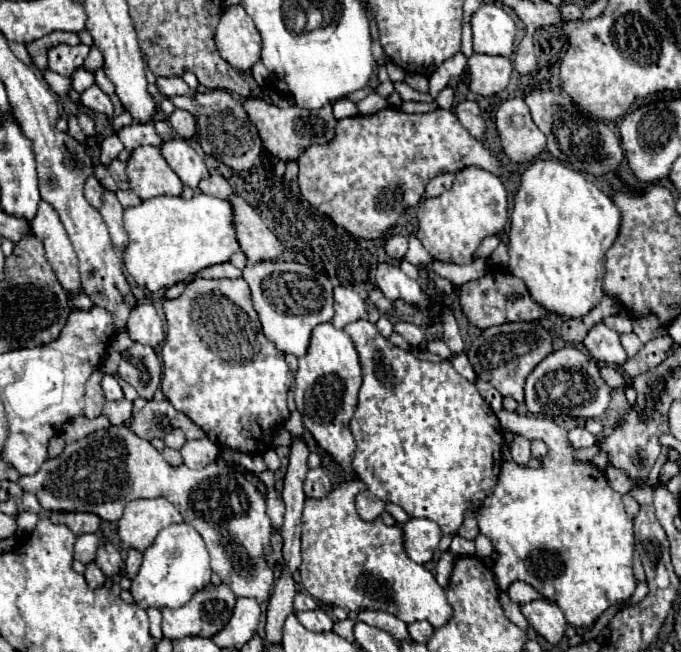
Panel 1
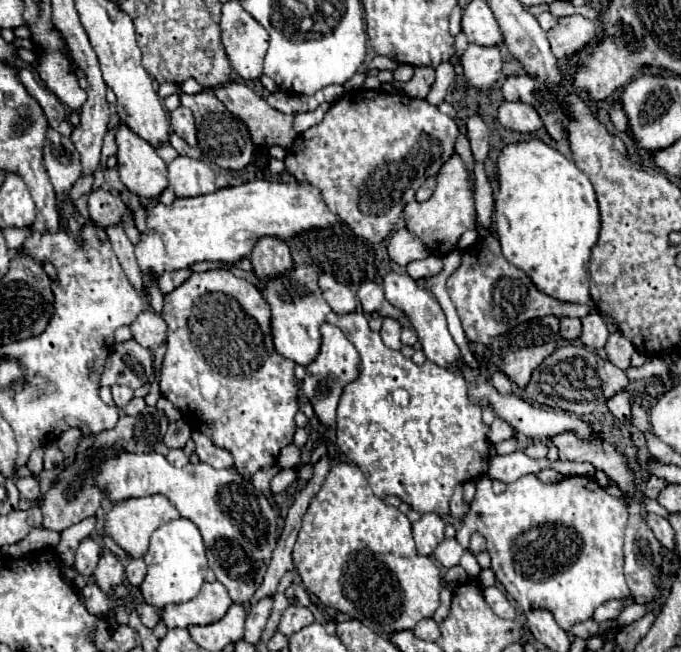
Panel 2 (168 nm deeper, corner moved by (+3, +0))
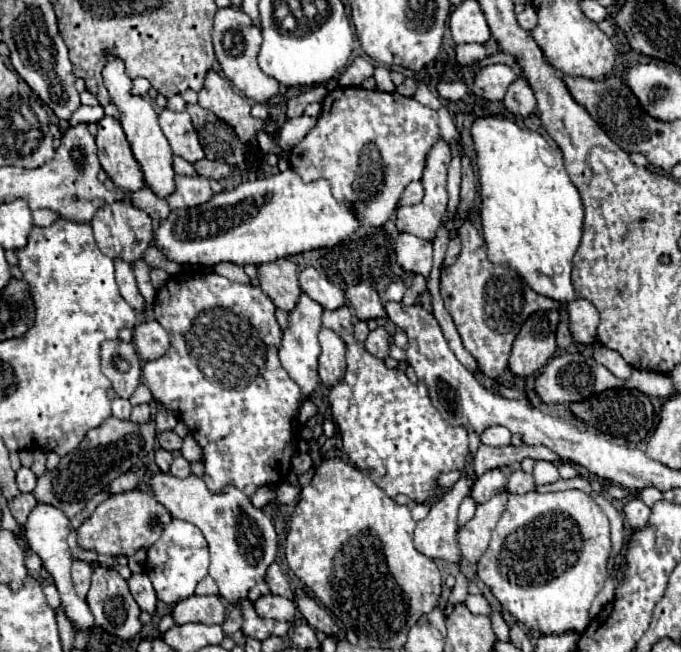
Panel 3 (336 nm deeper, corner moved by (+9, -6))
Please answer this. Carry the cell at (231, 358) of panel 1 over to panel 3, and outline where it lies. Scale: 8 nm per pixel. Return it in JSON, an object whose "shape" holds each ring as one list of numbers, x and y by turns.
{"shape":[[181,272,181,274,171,276,165,282,165,286,159,288,153,310,155,310,157,322,171,334,171,348,159,360,147,362,143,366,143,382,145,382,145,386,149,386,155,400,159,400,171,412,179,414,181,420,185,420,185,424,189,426,189,432,195,436,195,440,203,448,203,464,205,464,203,480,205,480,207,488,211,488,211,492,221,492,225,486,235,486,251,498,255,494,255,490,261,488,261,486,283,484,287,480,289,472,291,472,291,458,293,458,293,454,297,450,297,442,299,442,297,414,299,414,299,406,301,406,301,388,299,388,299,384,295,384,295,380,289,378,289,374,285,372,285,368,279,362,279,344,281,344,283,332,281,332,281,328,275,320,275,304,271,302,271,298,261,288,255,288,251,284,231,282,231,280,227,280,227,278,223,278,215,272,203,272,203,274]]}

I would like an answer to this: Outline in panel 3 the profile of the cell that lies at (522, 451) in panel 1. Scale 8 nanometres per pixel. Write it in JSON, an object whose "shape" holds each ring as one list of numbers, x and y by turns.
{"shape":[[489,470,475,480,475,484,471,486,469,498,473,498,475,504,483,504,491,500,495,494,503,492,505,484,507,484,507,476,501,470]]}

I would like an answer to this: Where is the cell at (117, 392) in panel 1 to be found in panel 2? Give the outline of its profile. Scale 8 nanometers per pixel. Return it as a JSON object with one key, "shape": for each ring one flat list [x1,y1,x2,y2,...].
{"shape":[[111,386,111,394,113,394,113,400,119,408,125,406,133,398,133,390,127,386]]}

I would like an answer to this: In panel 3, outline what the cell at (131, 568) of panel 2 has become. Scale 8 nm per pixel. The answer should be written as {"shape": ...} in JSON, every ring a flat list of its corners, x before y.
{"shape":[[133,574,129,578,129,588,135,598,135,602,149,614,155,614,157,610,157,596,153,590,153,584,147,574]]}

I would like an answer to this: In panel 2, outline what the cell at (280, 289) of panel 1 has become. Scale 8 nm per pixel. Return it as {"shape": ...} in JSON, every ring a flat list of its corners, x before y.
{"shape":[[295,266,289,272,283,272,275,278,263,278,261,282,261,296,271,308,271,334,275,350,289,360,307,366,319,352,319,326,331,312,319,288,319,274,311,266]]}

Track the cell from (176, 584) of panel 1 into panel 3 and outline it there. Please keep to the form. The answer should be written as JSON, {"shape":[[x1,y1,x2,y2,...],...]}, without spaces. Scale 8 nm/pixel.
{"shape":[[171,520,171,524,167,524,167,528,163,530,161,538,147,550,145,572,153,582,157,598,167,604,175,604,189,598,197,582,207,576,207,568,209,568,207,540,197,526,185,520]]}

